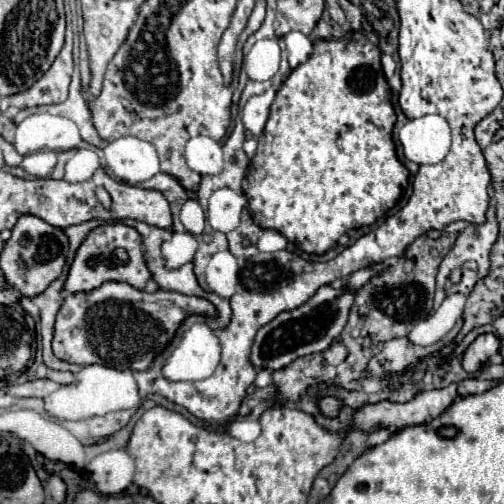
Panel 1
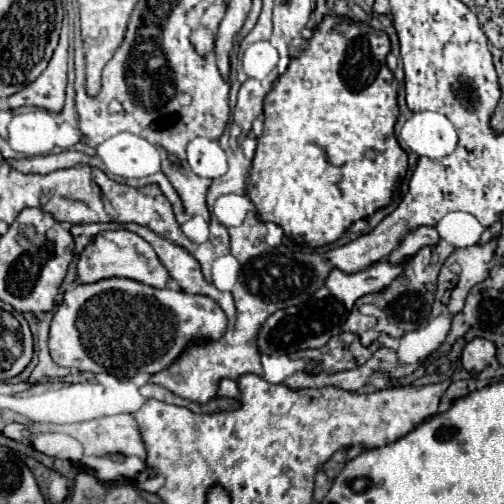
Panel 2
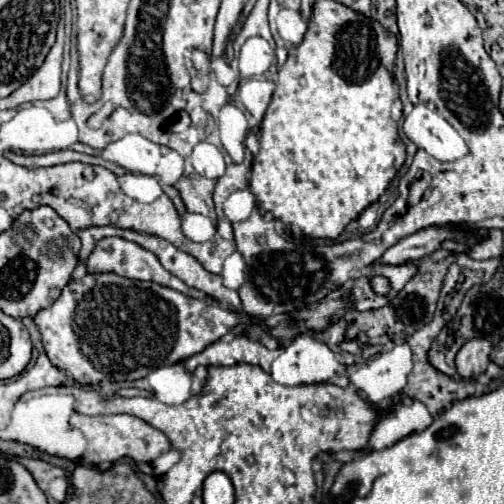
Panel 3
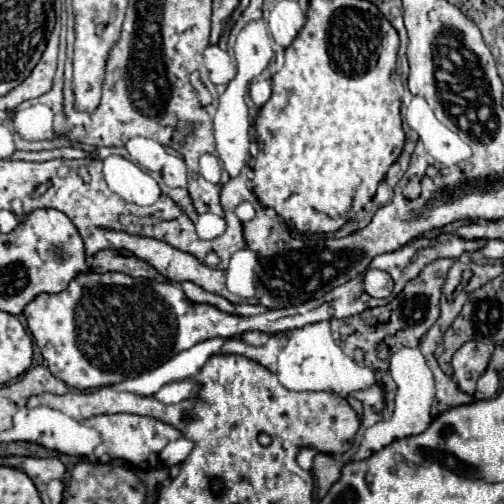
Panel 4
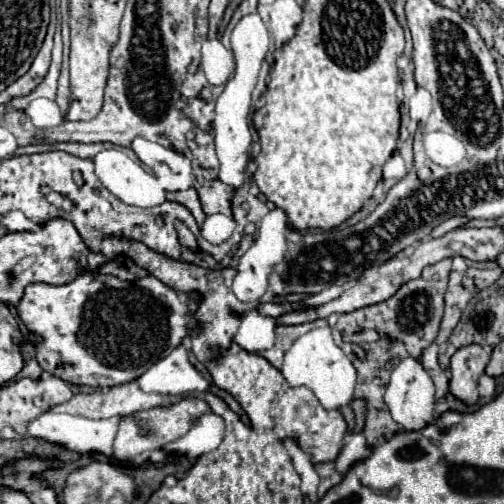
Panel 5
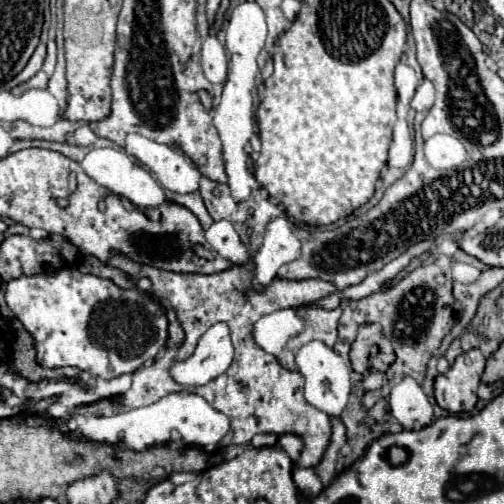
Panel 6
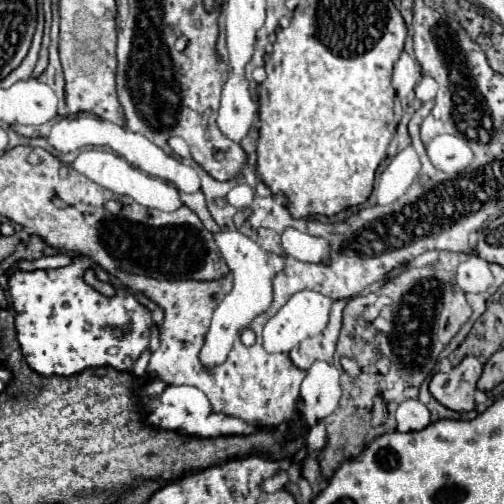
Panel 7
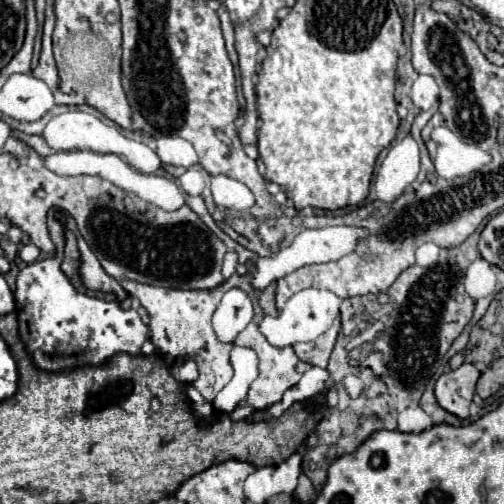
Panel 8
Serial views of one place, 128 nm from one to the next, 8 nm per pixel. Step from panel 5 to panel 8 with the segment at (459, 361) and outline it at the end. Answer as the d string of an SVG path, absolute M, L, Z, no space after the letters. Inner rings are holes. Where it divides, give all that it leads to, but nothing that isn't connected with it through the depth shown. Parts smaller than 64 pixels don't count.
M464 362L458 370L450 370L442 374L436 382L436 400L438 404L458 416L460 420L468 418L468 410L476 392L476 382L480 378L480 372L474 364Z

